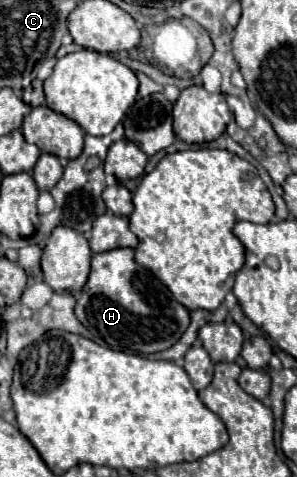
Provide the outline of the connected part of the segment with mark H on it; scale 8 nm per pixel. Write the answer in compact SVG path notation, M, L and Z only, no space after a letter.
M131 248L93 254L91 274L77 298L75 316L91 334L101 336L109 348L127 354L167 350L189 326L189 310L173 300L165 284L133 260Z

